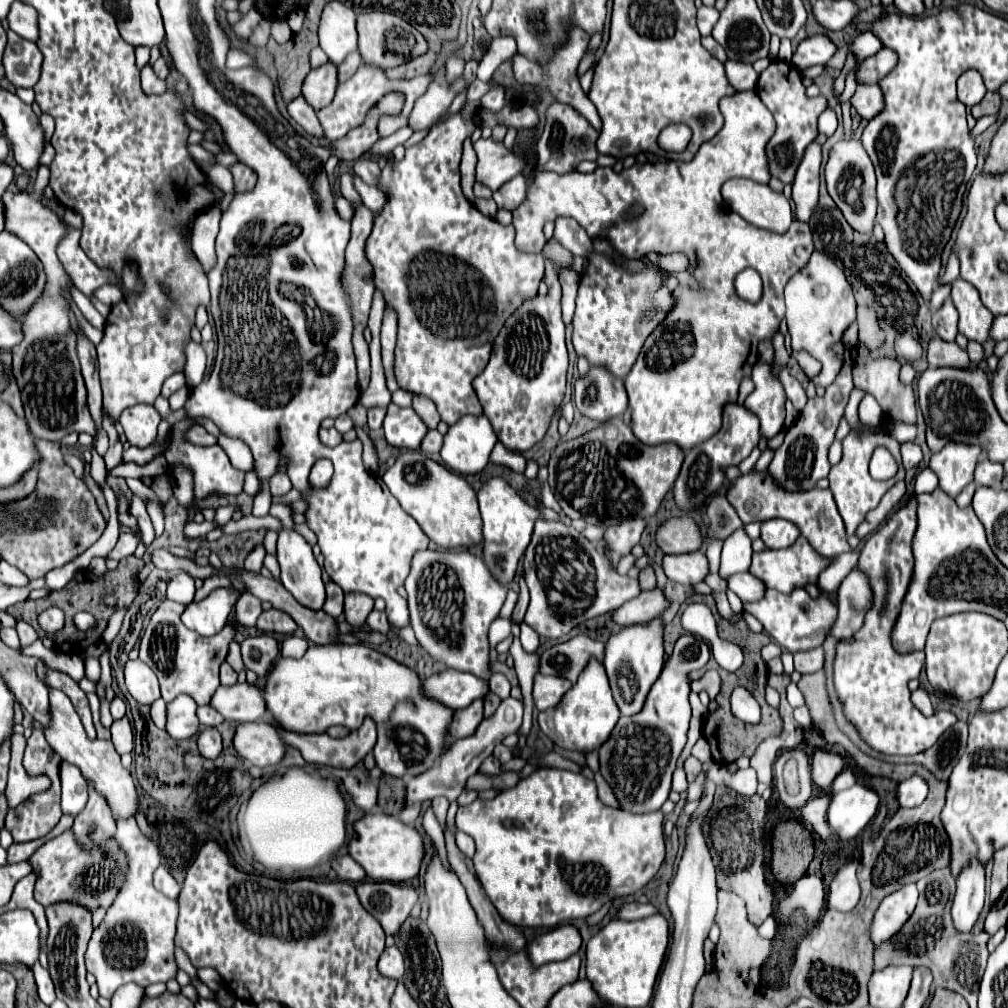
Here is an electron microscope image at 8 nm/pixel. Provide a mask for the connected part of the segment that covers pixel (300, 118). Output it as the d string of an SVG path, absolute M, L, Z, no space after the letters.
M296 97L290 105L288 105L288 115L312 137L316 139L322 139L324 137L324 131L322 131L322 125L316 117L316 111L304 101L304 97Z

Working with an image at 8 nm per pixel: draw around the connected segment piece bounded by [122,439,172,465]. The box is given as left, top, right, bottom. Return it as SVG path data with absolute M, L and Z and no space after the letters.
M164 439L164 441L160 441L158 445L150 445L150 447L146 447L146 449L140 449L140 447L134 447L134 445L132 445L132 447L128 447L128 449L124 451L122 463L146 465L146 463L150 463L154 457L164 455L164 453L168 451L170 443L172 443L172 439Z

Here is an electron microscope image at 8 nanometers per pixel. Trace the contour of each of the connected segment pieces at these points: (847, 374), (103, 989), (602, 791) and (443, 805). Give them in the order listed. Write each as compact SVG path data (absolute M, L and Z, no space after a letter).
M848 363L842 365L842 371L838 373L836 381L826 387L826 393L822 397L808 399L806 407L800 411L800 417L796 423L786 431L784 443L776 449L774 459L768 467L770 475L790 491L806 491L816 485L820 477L828 477L830 463L828 463L828 447L834 441L834 433L838 427L840 417L844 415L844 407L848 403L848 395L852 391L852 367Z
M134 817L118 821L116 843L128 859L128 871L106 917L94 929L86 951L86 971L96 977L102 997L112 997L112 993L126 983L136 983L140 987L166 983L174 979L178 971L174 959L178 903L156 891L152 885L152 875L160 865L160 851L140 833Z
M594 773L594 781L596 781L596 787L598 787L598 797L600 797L606 805L618 807L618 801L616 801L616 797L614 797L610 785L604 781L604 777L602 777L600 773Z
M446 797L434 799L434 801L432 801L432 809L434 809L438 821L444 823L444 821L446 821L446 811L448 811L448 799L446 799Z

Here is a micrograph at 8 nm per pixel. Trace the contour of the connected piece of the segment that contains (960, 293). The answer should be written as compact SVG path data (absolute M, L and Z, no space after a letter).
M956 279L952 283L950 297L954 301L954 307L960 313L958 331L962 335L966 335L968 339L984 343L990 335L990 323L992 323L994 315L982 305L976 287L966 283L964 279Z

